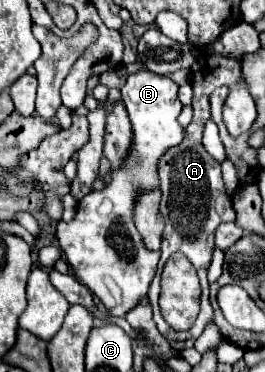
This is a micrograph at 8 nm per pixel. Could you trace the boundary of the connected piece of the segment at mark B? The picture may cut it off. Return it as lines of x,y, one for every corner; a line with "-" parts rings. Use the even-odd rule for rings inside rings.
150,70
130,74
122,86
122,102
132,124
130,152
112,172
110,182
102,190
84,196
78,202
74,220
62,220
56,234
74,276
100,298
112,316
124,316
148,296
160,252
152,252
144,246
144,240
134,226
134,206
142,192
158,188
160,158
168,148
178,146
184,138
184,128
178,124
182,110
178,84
170,76
152,74

